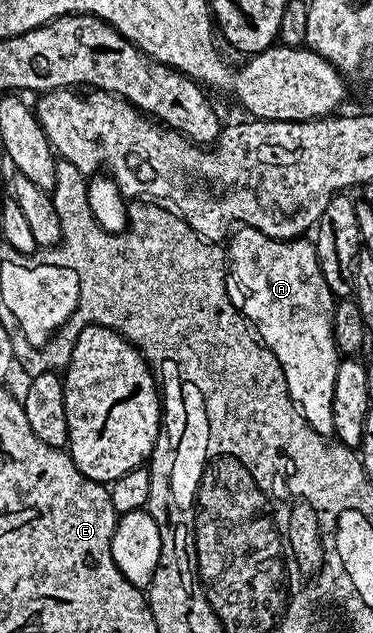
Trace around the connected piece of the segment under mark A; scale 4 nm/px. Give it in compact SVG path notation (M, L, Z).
M239 226L226 243L227 288L231 303L243 314L253 327L260 342L270 354L277 356L285 372L291 399L313 429L324 436L334 435L333 383L337 381L337 368L341 355L335 343L333 320L337 299L331 294L318 264L314 245L307 240L284 240L270 238L252 226Z

